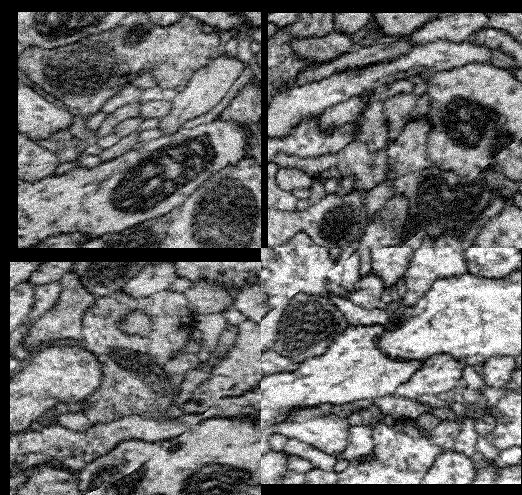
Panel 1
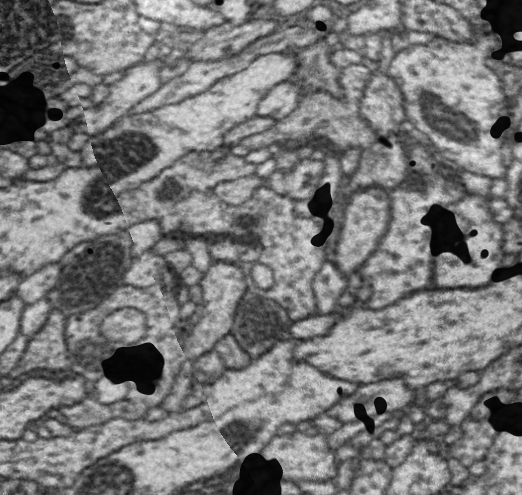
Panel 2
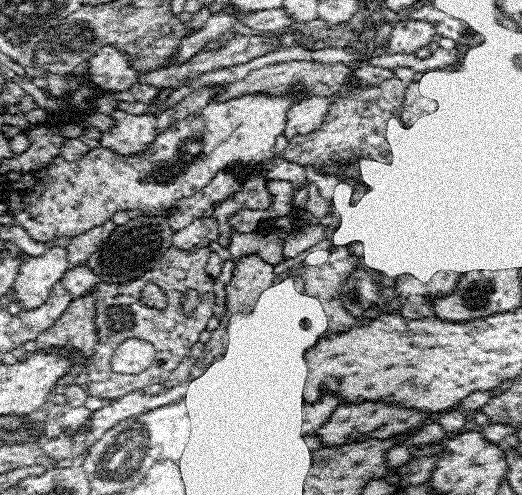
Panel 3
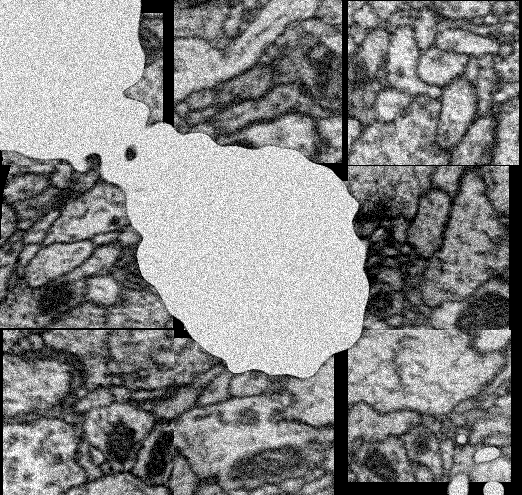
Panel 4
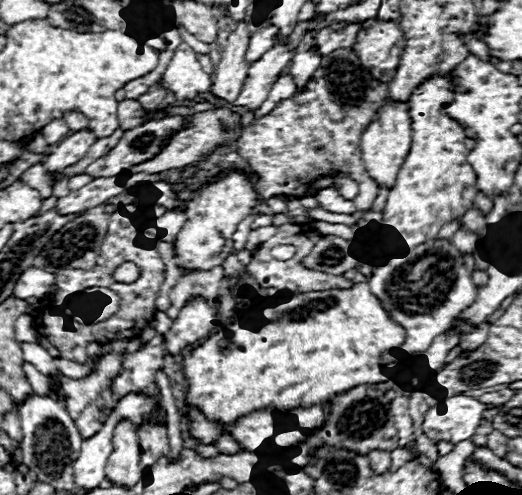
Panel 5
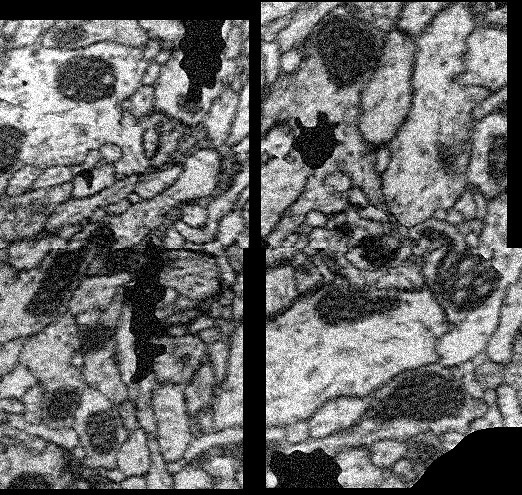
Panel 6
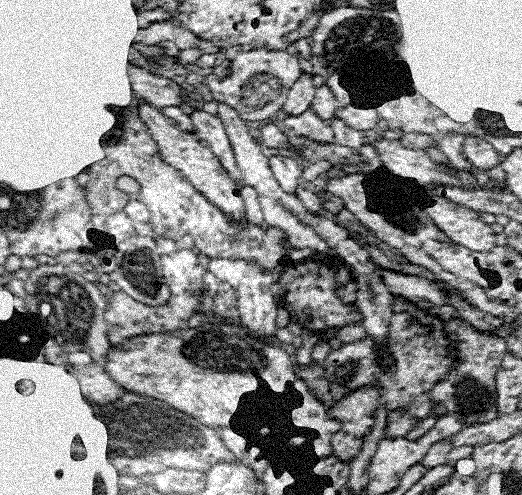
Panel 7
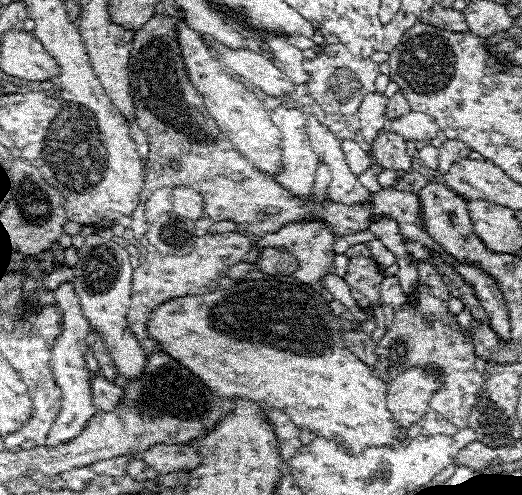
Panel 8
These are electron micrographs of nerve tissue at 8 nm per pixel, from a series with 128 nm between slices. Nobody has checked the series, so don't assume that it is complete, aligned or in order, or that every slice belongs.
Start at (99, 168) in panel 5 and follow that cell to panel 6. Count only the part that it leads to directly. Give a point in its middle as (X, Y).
(153, 185)

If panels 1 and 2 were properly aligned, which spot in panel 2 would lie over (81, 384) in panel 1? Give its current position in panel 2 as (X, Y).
(74, 394)

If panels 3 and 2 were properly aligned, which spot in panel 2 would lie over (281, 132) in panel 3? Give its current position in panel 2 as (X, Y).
(238, 129)

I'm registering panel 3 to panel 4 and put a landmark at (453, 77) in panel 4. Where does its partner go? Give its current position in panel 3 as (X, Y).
(411, 54)

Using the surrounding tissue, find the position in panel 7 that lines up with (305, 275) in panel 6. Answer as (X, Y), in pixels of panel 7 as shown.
(226, 313)

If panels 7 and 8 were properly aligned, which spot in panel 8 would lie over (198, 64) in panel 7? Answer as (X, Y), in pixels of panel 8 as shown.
(285, 36)

